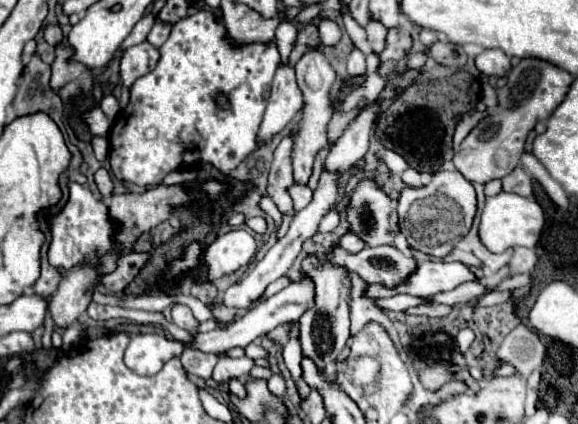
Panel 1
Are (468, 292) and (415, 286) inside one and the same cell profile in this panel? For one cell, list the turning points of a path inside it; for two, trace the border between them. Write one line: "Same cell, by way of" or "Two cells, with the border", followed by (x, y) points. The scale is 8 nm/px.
Two cells, with the border (427, 299), (430, 296), (436, 295), (437, 293), (452, 291), (453, 289), (456, 289), (459, 285), (462, 285), (463, 283), (478, 280)

